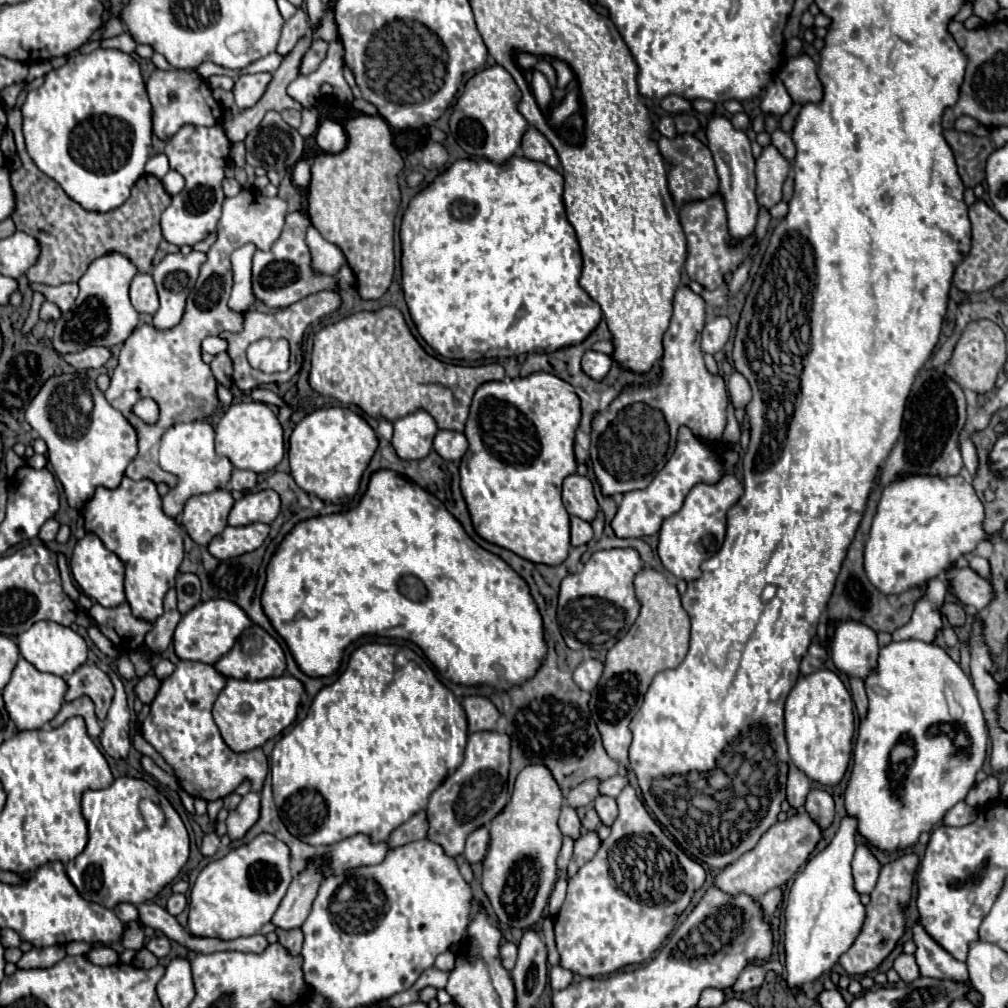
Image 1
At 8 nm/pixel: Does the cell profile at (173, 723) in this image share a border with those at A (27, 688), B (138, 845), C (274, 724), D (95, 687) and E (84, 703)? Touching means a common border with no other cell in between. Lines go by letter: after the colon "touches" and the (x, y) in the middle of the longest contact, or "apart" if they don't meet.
A: apart
B: apart
C: touches (219, 730)
D: apart
E: apart

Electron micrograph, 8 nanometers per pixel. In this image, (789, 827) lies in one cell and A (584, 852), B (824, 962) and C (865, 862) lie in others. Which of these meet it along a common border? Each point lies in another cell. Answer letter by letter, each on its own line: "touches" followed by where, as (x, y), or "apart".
A: apart
B: touches (800, 867)
C: apart

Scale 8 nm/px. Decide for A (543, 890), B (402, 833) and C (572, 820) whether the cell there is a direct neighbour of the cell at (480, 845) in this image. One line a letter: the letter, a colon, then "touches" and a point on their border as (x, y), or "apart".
A: touches (488, 844)
B: apart
C: apart

